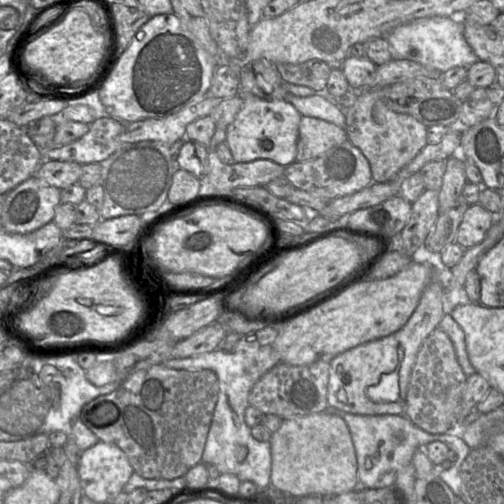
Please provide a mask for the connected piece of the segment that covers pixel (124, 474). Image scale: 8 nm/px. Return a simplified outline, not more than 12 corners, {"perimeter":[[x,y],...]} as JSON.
{"perimeter":[[103,441],[82,452],[83,494],[115,499],[134,473],[126,454]]}

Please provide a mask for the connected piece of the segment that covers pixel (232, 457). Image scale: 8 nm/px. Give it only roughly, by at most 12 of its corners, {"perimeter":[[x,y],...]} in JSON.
{"perimeter":[[272,345],[169,359],[212,370],[218,399],[201,462],[263,490],[271,444],[245,421],[255,383],[280,362]]}

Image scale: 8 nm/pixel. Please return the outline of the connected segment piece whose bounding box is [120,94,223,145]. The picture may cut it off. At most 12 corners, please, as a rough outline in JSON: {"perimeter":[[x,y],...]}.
{"perimeter":[[209,94],[167,117],[125,123],[120,145],[144,140],[172,144],[187,125],[210,115]]}

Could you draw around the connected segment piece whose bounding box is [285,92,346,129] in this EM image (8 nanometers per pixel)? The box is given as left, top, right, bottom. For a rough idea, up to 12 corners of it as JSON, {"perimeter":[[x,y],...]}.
{"perimeter":[[328,92],[287,93],[302,116],[346,128],[344,110]]}

